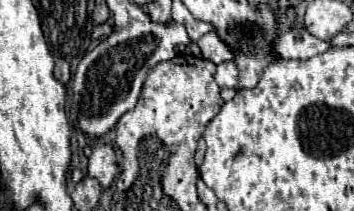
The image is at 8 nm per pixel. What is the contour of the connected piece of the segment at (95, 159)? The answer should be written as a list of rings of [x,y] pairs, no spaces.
[[[97,146],[93,150],[89,158],[87,174],[97,178],[103,190],[107,190],[113,184],[113,180],[117,178],[117,160],[111,146]]]

